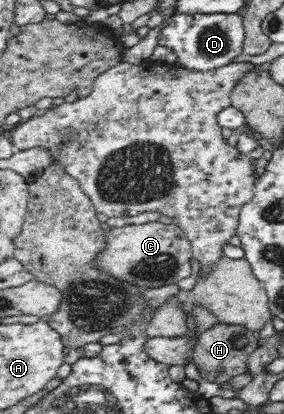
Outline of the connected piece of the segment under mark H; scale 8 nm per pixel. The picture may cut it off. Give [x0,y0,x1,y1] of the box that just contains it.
[194,323,258,383]

